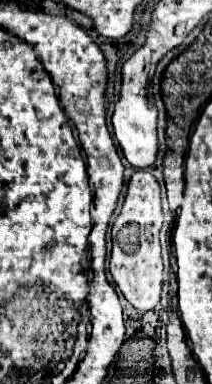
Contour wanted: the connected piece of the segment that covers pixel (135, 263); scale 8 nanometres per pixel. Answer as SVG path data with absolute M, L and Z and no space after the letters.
M137 170L129 180L123 208L111 228L113 252L109 260L109 272L113 276L113 282L125 296L125 300L141 312L153 310L161 300L161 286L163 286L163 260L159 246L161 224L163 224L163 210L161 210L159 182L149 170Z

